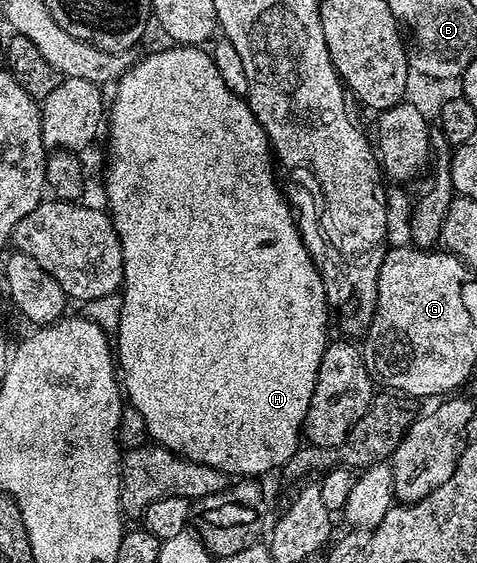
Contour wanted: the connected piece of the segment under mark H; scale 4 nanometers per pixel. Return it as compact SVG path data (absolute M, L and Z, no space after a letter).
M167 45L164 51L155 51L152 55L147 55L143 60L136 62L134 66L127 70L114 84L115 100L109 103L109 125L111 121L111 164L107 167L107 204L106 210L109 212L113 225L117 229L117 237L121 241L121 253L123 254L123 285L121 288L121 296L123 304L120 311L120 323L117 330L117 367L121 372L121 387L125 392L125 399L130 406L135 407L137 413L141 413L144 418L146 434L158 446L169 449L175 455L182 455L184 459L192 459L195 463L200 463L206 467L212 467L218 471L222 471L228 477L260 477L259 475L267 475L271 470L281 469L289 461L289 457L293 457L293 453L299 450L301 446L301 428L303 420L307 417L309 409L309 401L313 397L313 389L317 381L317 373L321 369L321 357L325 353L329 342L327 336L327 311L329 315L329 304L327 302L327 294L325 293L325 285L321 273L316 269L314 261L311 260L309 249L305 245L305 241L299 232L299 224L292 211L287 196L275 184L275 171L277 175L277 167L271 164L273 160L273 148L270 140L267 139L267 133L263 126L259 123L257 117L251 111L251 106L247 104L246 98L242 94L239 95L233 88L227 84L225 76L219 72L217 64L211 60L209 52L205 51L202 46L182 46Z

